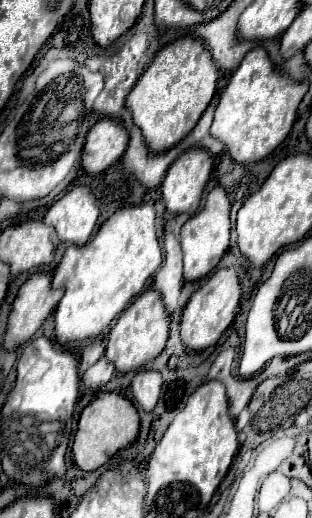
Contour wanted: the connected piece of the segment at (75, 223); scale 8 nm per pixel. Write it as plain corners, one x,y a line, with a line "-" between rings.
72,186
44,216
62,242
84,246
98,220
98,202
86,186

